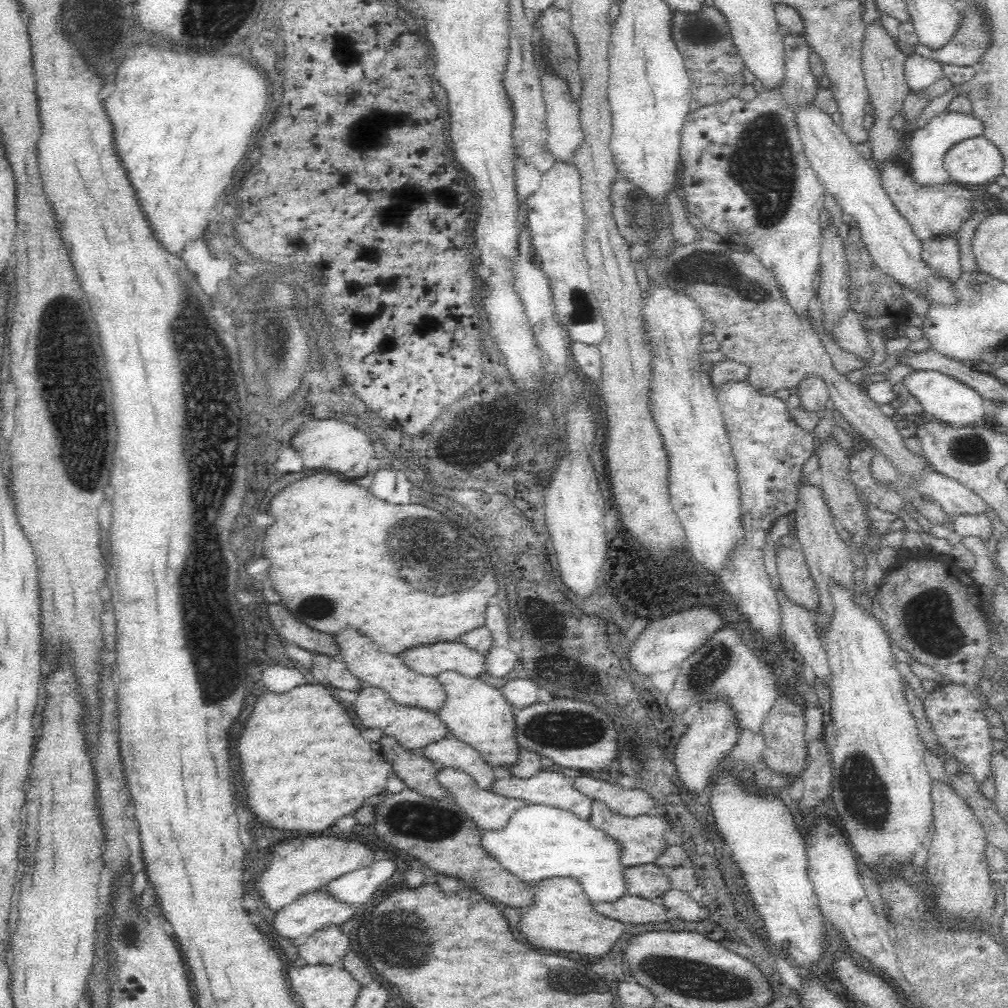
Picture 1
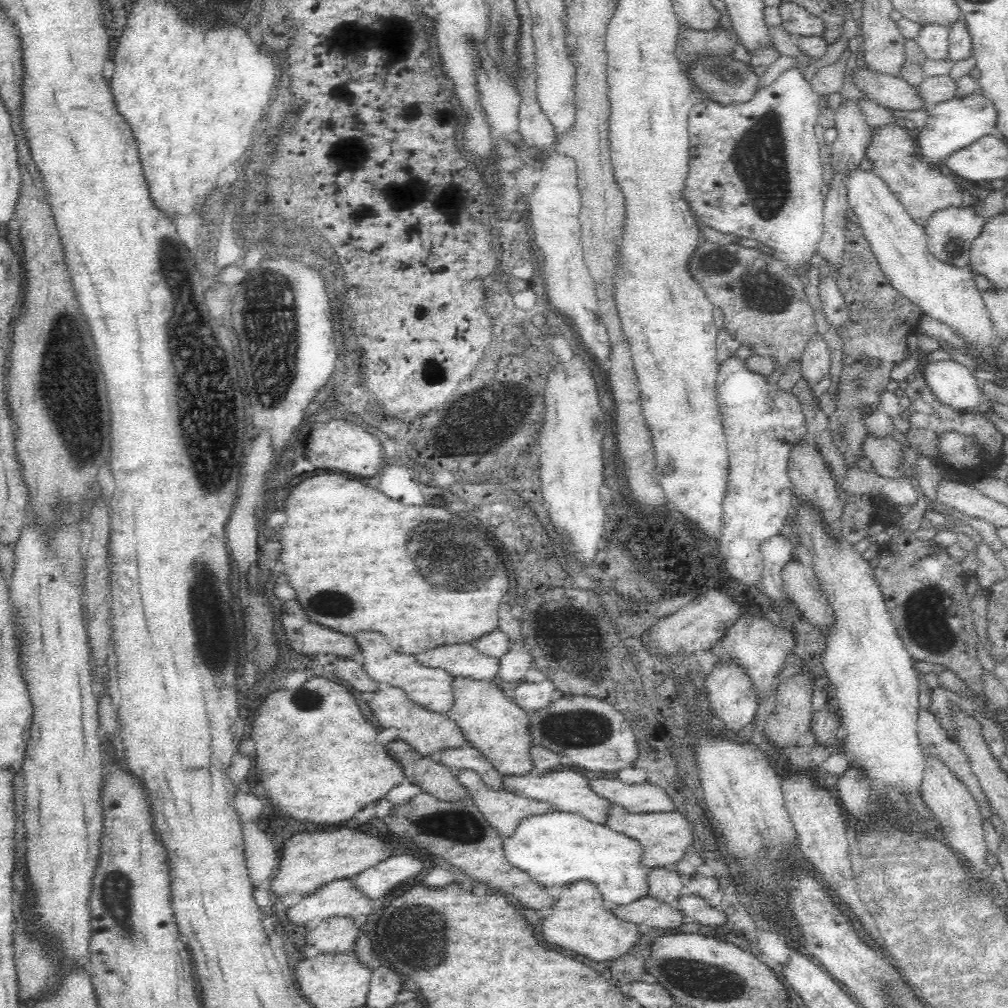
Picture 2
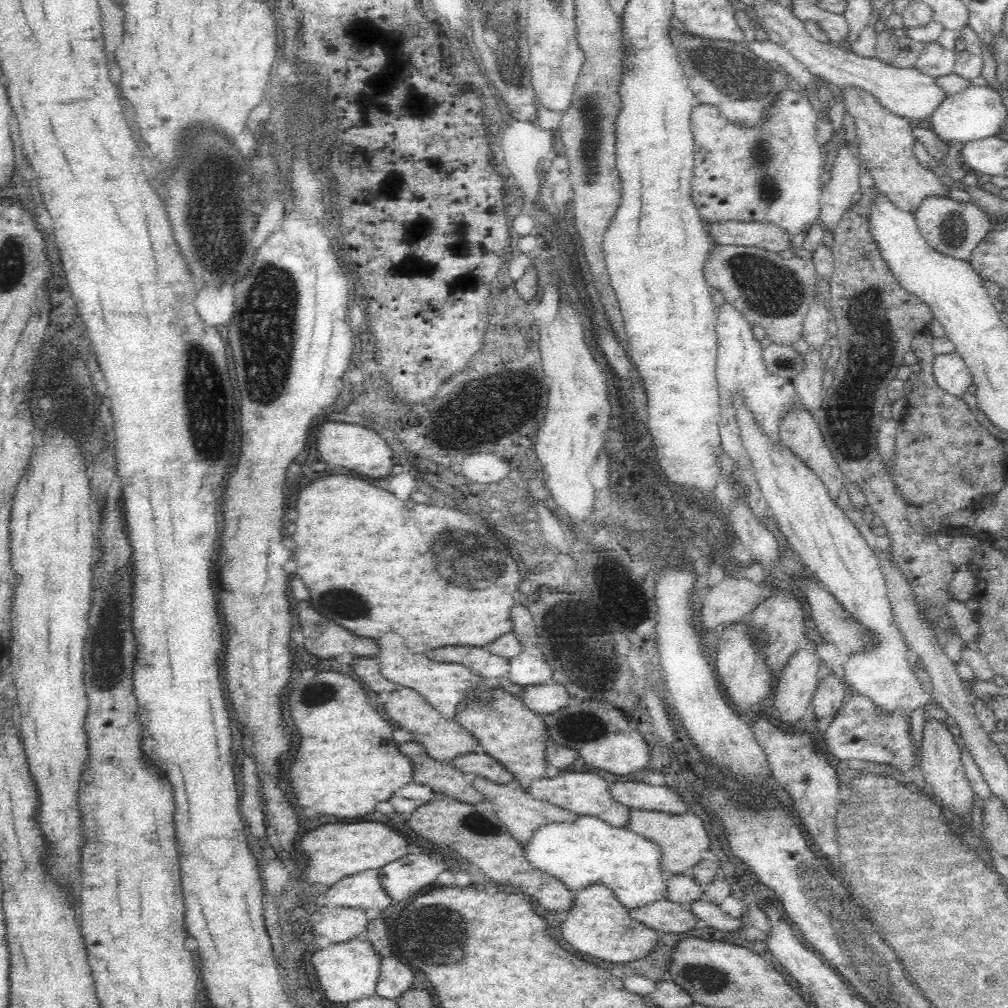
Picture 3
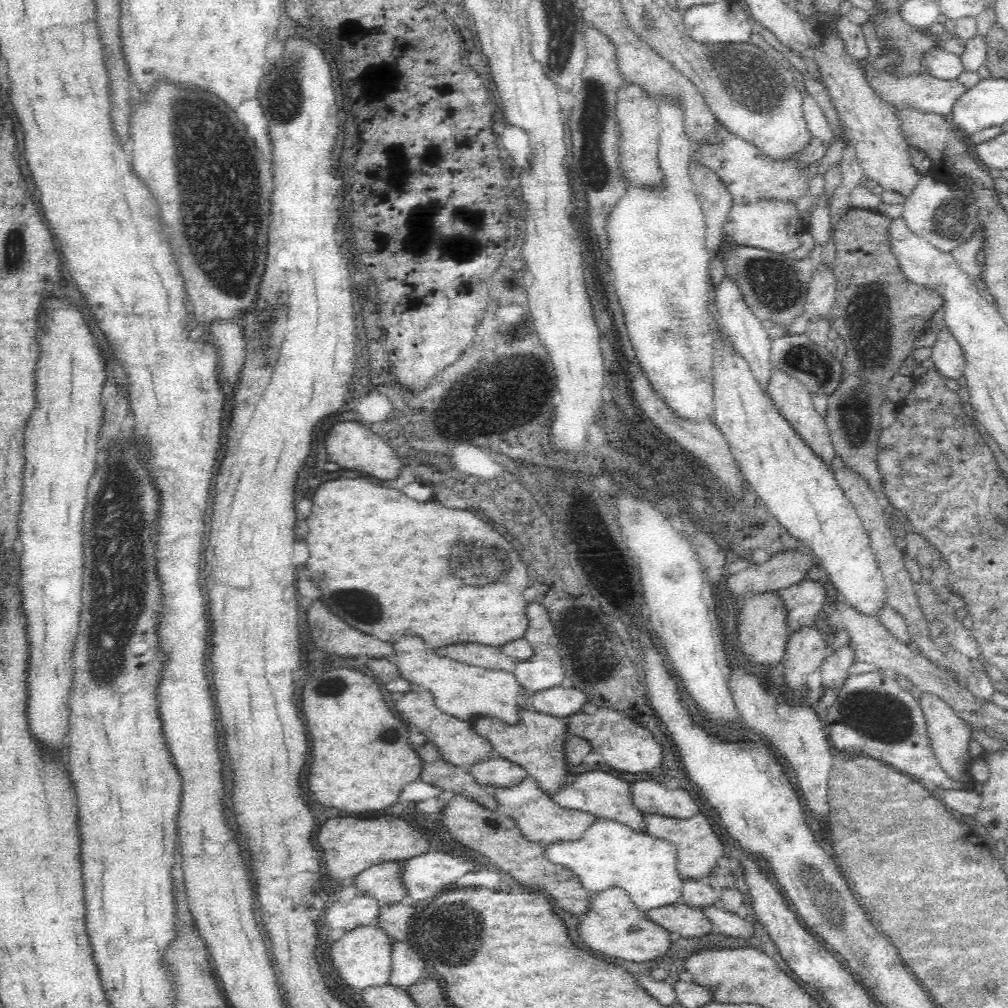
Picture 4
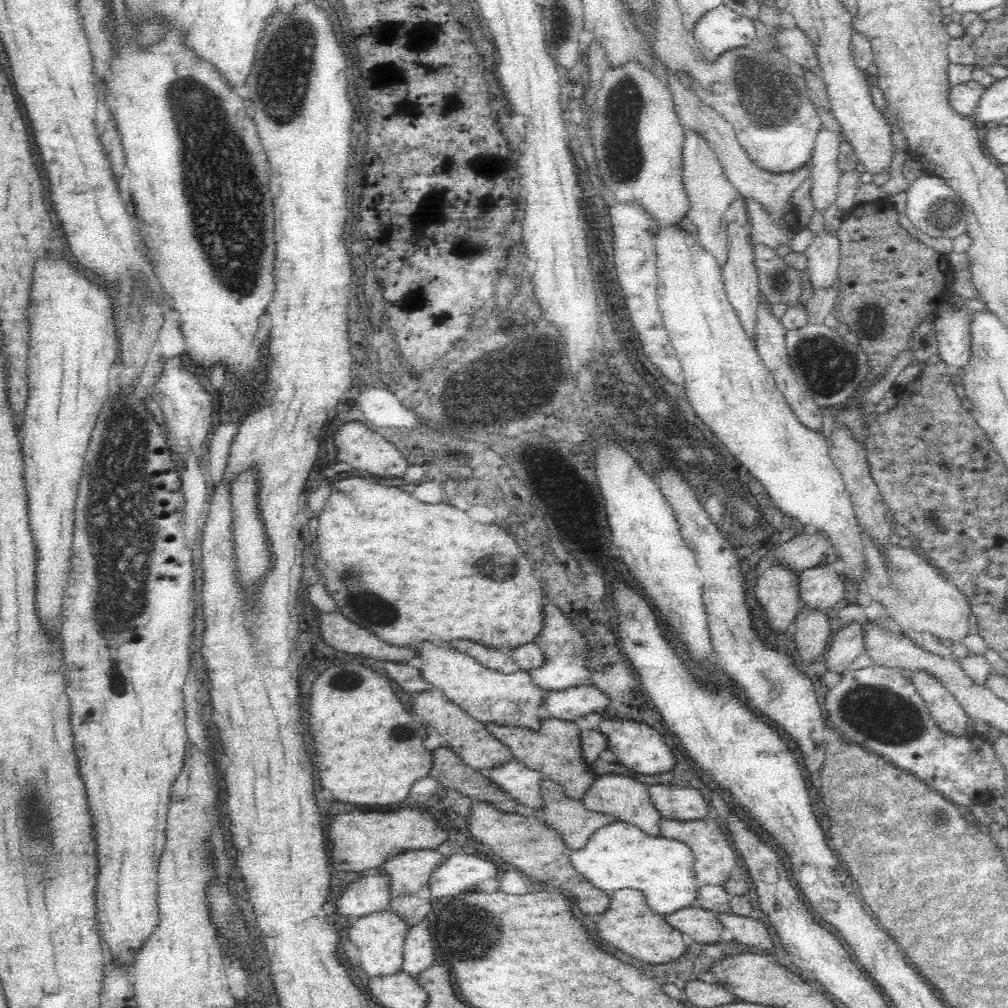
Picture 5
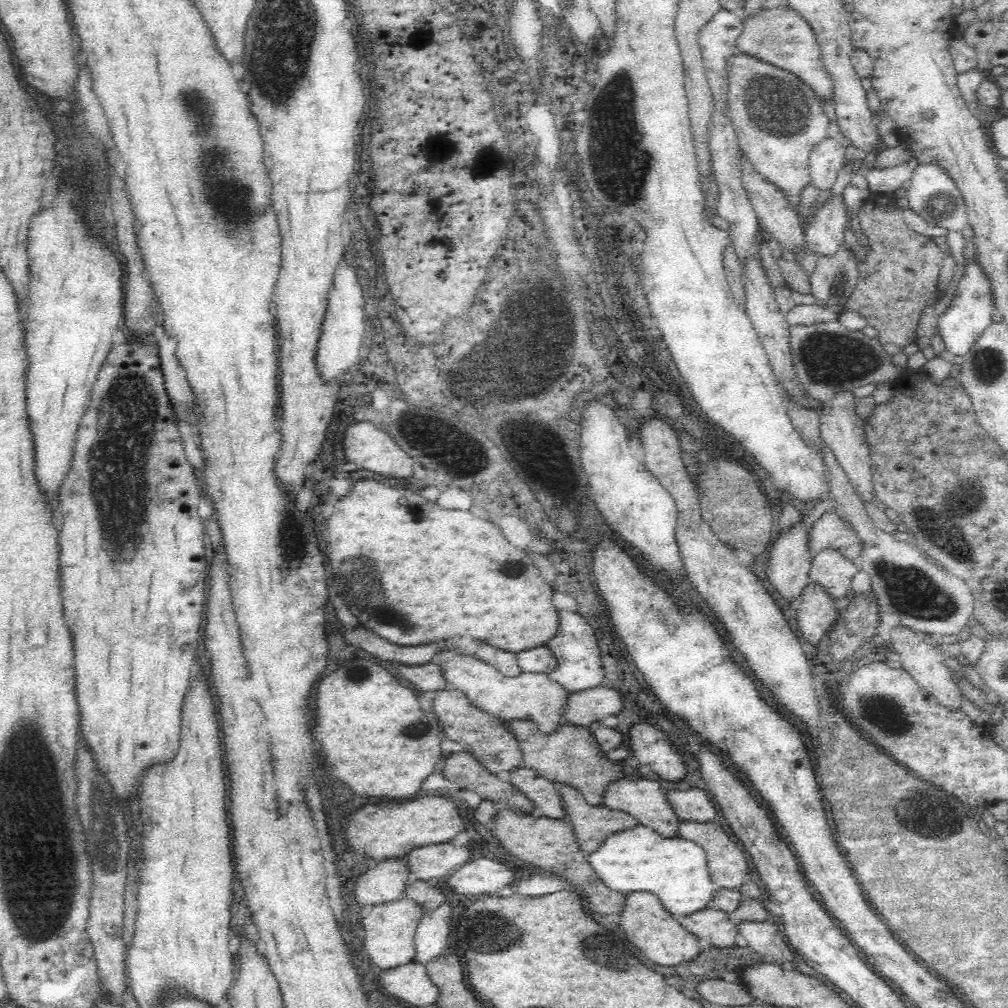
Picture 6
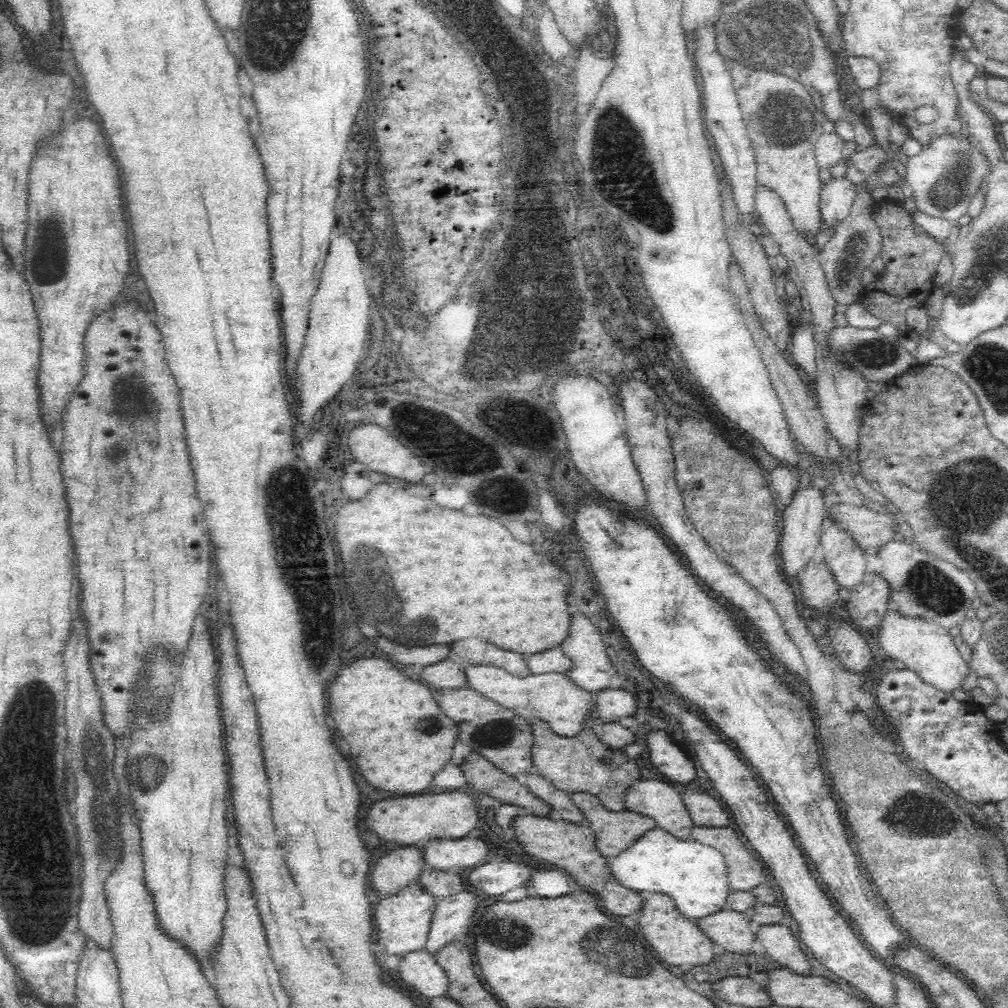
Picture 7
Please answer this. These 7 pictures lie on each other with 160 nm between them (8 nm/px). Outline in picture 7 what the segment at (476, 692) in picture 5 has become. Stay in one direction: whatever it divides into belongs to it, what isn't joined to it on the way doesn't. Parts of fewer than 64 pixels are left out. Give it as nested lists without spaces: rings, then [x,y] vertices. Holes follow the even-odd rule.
[[[466,665],[468,685],[480,694],[502,706],[514,709],[526,718],[539,718],[550,723],[554,732],[572,737],[585,730],[588,722],[597,722],[592,712],[596,710],[594,693],[580,688],[566,673],[546,672],[530,674],[526,677],[512,676],[499,667],[485,665]]]

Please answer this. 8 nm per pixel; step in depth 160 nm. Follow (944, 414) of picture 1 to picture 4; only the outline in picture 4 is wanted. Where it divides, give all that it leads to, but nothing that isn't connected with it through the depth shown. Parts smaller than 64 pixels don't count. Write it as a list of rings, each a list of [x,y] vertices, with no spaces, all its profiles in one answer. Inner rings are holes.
[[[947,326],[936,332],[936,344],[931,348],[930,358],[934,361],[934,368],[950,384],[963,376],[966,366],[964,352]]]

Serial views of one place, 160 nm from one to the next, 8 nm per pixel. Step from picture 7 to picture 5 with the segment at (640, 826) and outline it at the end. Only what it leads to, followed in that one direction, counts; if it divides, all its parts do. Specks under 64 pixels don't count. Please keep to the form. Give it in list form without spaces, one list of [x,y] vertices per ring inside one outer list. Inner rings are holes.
[[[544,778],[542,782],[542,797],[544,797],[544,808],[542,810],[536,810],[535,816],[541,818],[546,823],[554,825],[562,833],[562,839],[566,841],[566,846],[572,851],[580,850],[586,846],[590,836],[598,830],[608,826],[609,824],[618,823],[620,818],[613,816],[613,814],[594,812],[582,801],[574,800],[572,797],[566,795],[566,789],[562,785],[554,780]]]

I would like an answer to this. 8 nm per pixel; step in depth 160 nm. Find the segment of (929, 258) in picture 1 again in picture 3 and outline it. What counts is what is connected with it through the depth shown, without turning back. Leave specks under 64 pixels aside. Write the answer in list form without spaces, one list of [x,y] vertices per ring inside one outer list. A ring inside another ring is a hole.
[[[926,196],[913,212],[919,233],[936,251],[946,256],[968,260],[972,251],[984,237],[994,228],[987,215],[972,202],[955,202],[950,197]]]

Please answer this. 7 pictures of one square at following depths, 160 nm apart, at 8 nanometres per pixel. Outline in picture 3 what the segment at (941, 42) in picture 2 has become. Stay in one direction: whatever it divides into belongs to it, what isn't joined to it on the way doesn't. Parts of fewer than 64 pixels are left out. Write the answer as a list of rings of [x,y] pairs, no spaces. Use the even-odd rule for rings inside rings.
[[[933,40],[918,56],[914,68],[923,74],[938,79],[954,73],[955,58],[956,52],[947,51],[939,42]]]

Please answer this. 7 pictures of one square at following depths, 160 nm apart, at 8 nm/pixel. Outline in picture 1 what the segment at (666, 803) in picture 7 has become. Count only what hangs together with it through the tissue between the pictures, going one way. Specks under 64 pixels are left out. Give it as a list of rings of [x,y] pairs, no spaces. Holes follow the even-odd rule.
[[[544,770],[530,778],[522,778],[514,774],[505,778],[498,778],[490,788],[492,792],[500,796],[526,800],[532,804],[548,805],[573,812],[578,819],[589,821],[592,814],[594,799],[574,787],[572,780],[568,779],[562,772]]]

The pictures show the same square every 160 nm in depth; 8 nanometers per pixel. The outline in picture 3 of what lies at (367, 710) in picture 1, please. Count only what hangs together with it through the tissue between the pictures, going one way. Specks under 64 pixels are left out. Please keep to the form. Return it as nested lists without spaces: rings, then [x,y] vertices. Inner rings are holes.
[[[401,687],[389,693],[389,698],[384,701],[385,712],[400,729],[413,734],[413,740],[422,743],[424,750],[432,758],[449,764],[458,756],[466,756],[470,753],[482,753],[484,747],[474,735],[467,731],[458,721],[442,718],[442,715],[424,697],[422,693],[413,688]]]

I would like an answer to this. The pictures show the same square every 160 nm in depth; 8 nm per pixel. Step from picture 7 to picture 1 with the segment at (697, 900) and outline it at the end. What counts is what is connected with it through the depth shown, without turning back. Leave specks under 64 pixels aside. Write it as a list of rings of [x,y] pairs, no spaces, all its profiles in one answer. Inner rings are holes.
[[[532,804],[514,812],[506,828],[498,831],[484,831],[482,845],[490,851],[504,868],[518,879],[527,882],[544,882],[556,876],[570,877],[584,884],[584,892],[593,903],[616,902],[626,895],[625,867],[622,865],[624,845],[613,836],[596,828],[586,820],[578,819],[573,812],[548,805]]]

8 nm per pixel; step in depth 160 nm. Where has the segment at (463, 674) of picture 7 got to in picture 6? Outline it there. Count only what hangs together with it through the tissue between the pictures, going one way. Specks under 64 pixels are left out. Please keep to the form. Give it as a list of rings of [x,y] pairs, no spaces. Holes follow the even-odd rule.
[[[432,662],[421,666],[402,665],[397,670],[401,677],[409,680],[422,691],[439,691],[448,685],[443,664]]]

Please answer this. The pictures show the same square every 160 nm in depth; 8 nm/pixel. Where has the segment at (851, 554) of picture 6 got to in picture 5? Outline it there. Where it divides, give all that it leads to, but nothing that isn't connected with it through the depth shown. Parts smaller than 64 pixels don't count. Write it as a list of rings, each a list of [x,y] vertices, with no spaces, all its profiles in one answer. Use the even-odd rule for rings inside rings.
[[[807,530],[785,542],[768,559],[769,563],[777,560],[801,572],[820,564],[832,564],[839,560],[839,553],[828,534]]]

